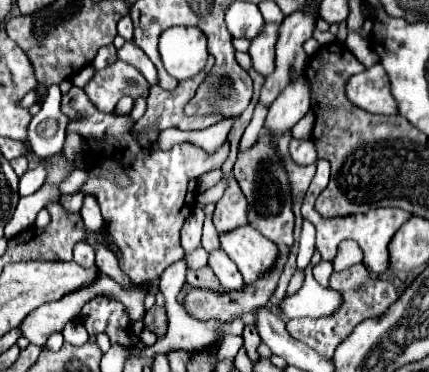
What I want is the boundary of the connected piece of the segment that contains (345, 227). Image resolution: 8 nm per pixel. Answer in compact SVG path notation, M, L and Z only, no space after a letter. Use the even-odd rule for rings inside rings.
M317 160L317 172L315 172L315 178L313 178L307 194L305 194L301 214L303 214L303 218L313 222L313 226L317 228L315 248L319 250L321 260L333 260L335 254L337 254L339 242L355 240L359 244L359 248L363 250L363 264L367 266L367 270L375 272L375 274L383 274L389 268L389 250L387 250L387 246L389 246L393 234L399 230L399 226L411 214L405 212L405 210L399 210L399 208L375 208L375 210L369 210L367 214L355 214L355 216L345 216L345 218L323 218L313 210L313 204L315 204L319 192L323 192L323 184L327 184L327 182L329 182L329 162L327 160Z

